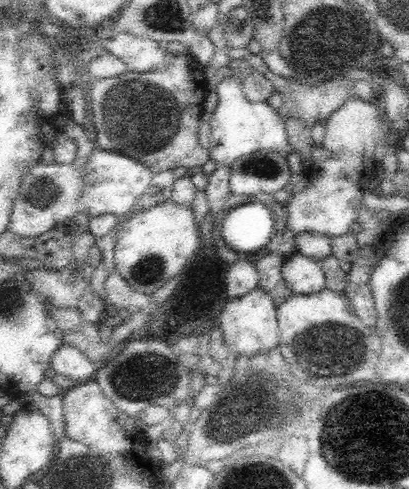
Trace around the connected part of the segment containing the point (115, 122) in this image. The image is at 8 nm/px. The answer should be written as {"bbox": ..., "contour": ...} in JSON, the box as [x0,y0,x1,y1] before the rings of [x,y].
{"bbox":[87,50,211,173],"contour":[[[183,50],[181,53],[166,52],[166,67],[157,72],[137,74],[126,72],[115,77],[90,80],[87,96],[91,101],[92,120],[97,148],[117,152],[144,163],[154,173],[175,169],[175,167],[199,167],[210,160],[208,148],[199,142],[203,103],[211,89],[208,87],[203,67],[198,60]]]}

